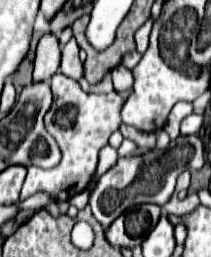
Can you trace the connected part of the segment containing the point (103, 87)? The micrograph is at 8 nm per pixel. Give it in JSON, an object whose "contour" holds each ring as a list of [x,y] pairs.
{"contour":[[[106,75],[104,81],[100,81],[98,85],[88,85],[84,79],[80,79],[78,83],[80,83],[80,87],[82,87],[83,90],[90,90],[92,93],[104,94],[112,91],[112,79],[110,79],[110,75]]]}

